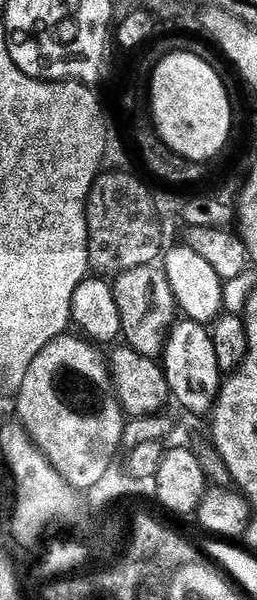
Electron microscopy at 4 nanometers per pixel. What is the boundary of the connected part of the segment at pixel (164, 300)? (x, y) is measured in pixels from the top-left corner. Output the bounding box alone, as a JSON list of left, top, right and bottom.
[111,264,179,355]

